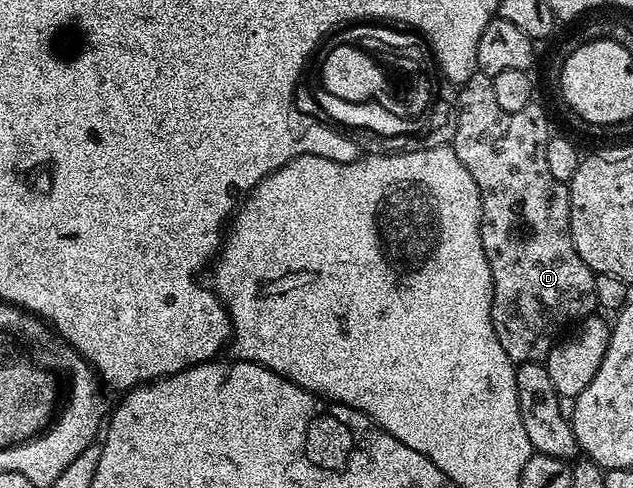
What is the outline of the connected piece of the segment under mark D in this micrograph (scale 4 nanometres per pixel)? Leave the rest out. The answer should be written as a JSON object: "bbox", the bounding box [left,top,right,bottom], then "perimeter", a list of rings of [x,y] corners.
{"bbox":[452,72,599,364],"perimeter":[[[475,72],[468,81],[461,83],[458,90],[458,119],[456,120],[456,136],[452,143],[452,148],[456,152],[460,164],[464,164],[464,168],[468,168],[468,172],[472,172],[472,180],[476,180],[476,188],[480,192],[480,200],[482,201],[482,247],[484,248],[484,256],[488,260],[488,268],[492,272],[492,284],[494,285],[490,315],[496,332],[496,340],[500,340],[500,348],[504,348],[504,352],[508,352],[508,356],[516,364],[520,362],[542,362],[556,344],[554,334],[559,333],[558,335],[561,335],[563,333],[561,330],[565,326],[571,325],[570,327],[573,327],[575,324],[591,317],[599,309],[596,300],[596,288],[594,287],[595,273],[588,268],[588,264],[584,264],[584,260],[580,260],[580,256],[572,244],[572,236],[570,235],[570,187],[567,183],[556,180],[556,176],[552,176],[552,172],[548,168],[548,140],[552,137],[552,130],[550,130],[549,120],[546,119],[545,108],[538,105],[525,106],[520,108],[520,112],[504,112],[504,108],[500,108],[496,95],[494,95],[491,75]]]}

